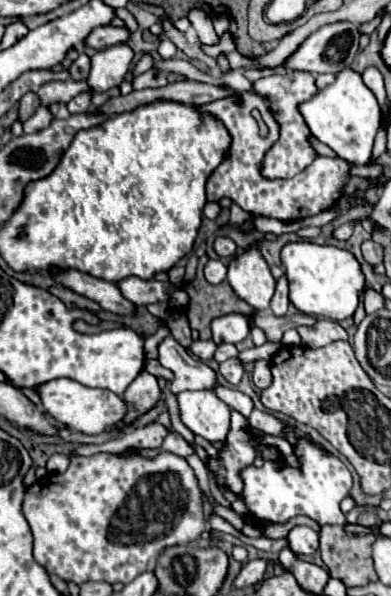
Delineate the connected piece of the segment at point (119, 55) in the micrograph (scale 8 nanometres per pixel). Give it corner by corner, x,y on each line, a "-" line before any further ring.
116,44
96,52
92,60
92,70
88,76
88,84
96,92
106,92
112,86
120,86
126,72
130,70
130,62
134,52
128,44

